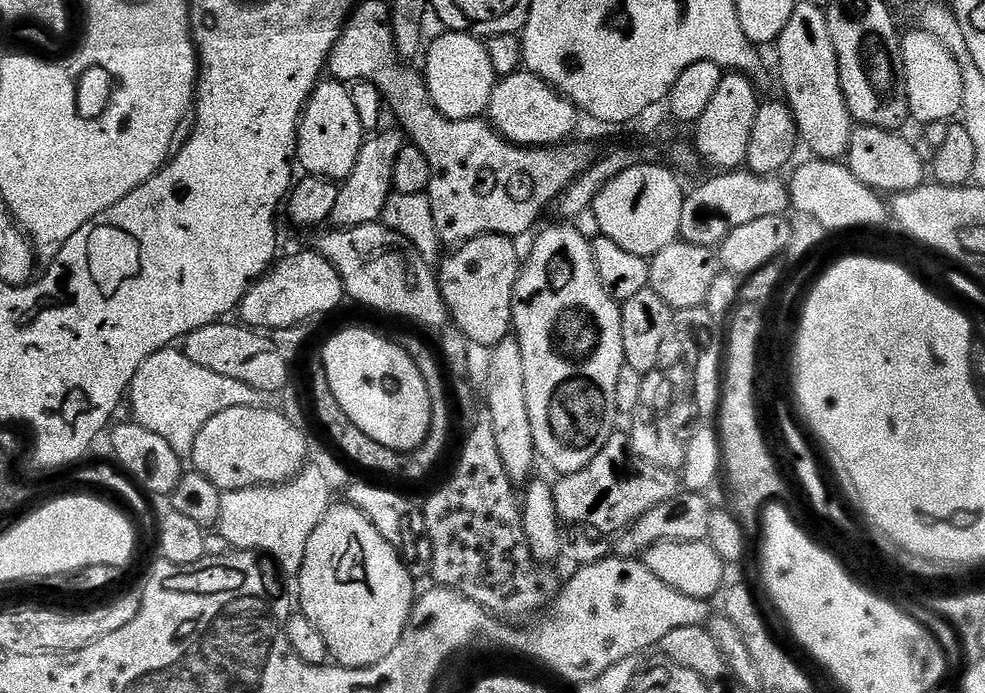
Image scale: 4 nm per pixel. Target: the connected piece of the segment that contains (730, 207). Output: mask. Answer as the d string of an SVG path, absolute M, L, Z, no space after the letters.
M747 170L712 174L705 184L685 195L679 239L694 246L715 249L735 228L758 222L758 218L784 216L789 208L788 186L783 179L756 176Z

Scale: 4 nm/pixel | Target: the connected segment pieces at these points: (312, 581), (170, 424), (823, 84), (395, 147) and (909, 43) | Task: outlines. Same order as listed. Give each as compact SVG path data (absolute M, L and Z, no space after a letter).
M329 507L322 522L318 522L314 534L310 534L310 542L306 542L306 554L302 558L298 577L299 611L310 618L310 622L314 622L316 629L324 635L329 657L339 667L369 668L382 662L382 658L386 658L386 654L398 646L402 634L409 628L414 597L417 595L416 584L394 546L386 542L358 508L336 507Z
M169 346L150 354L132 379L130 404L135 423L158 434L169 442L170 448L181 458L191 457L194 442L206 422L223 410L252 406L257 403L258 393L242 382L208 372L202 366L191 364L179 347Z
M797 3L790 22L786 22L786 30L782 30L778 41L780 48L780 80L784 83L784 96L796 119L796 128L800 132L800 140L809 148L813 157L829 162L839 161L847 157L854 121L846 106L846 98L842 94L840 67L834 54L834 42L830 38L828 17L825 9L816 4Z
M377 131L364 141L358 154L358 162L354 162L354 170L340 184L338 202L334 202L331 223L336 228L357 228L377 223L383 214L388 197L393 194L394 162L398 162L398 154L406 146L406 140L399 131Z
M923 30L915 31L903 33L900 41L900 63L908 91L908 115L920 126L951 121L959 117L962 106L960 64L954 62L954 56L942 46L942 42L938 42L938 38Z

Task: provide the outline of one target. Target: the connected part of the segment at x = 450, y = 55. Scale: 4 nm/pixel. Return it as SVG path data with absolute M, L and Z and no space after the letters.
M445 31L428 48L428 61L422 75L428 81L428 93L434 106L448 120L475 120L488 111L498 77L490 62L490 54L483 39L466 32Z

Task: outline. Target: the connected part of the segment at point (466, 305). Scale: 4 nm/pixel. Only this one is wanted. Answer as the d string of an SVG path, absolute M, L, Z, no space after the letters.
M475 236L473 240L459 245L438 264L440 293L448 308L451 323L466 336L470 345L490 350L512 332L512 303L514 286L520 276L522 252L516 249L517 241L510 236Z

